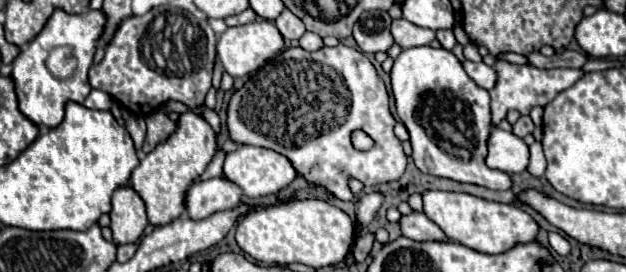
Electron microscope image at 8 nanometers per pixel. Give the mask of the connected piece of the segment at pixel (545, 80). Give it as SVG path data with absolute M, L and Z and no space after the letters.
M497 60L493 64L499 76L499 84L489 92L491 94L491 114L493 114L493 124L499 124L509 110L519 110L521 114L529 114L533 106L547 106L559 92L567 90L573 86L583 72L581 70L571 70L571 68L553 68L553 70L539 70L529 64L511 64L507 60Z

